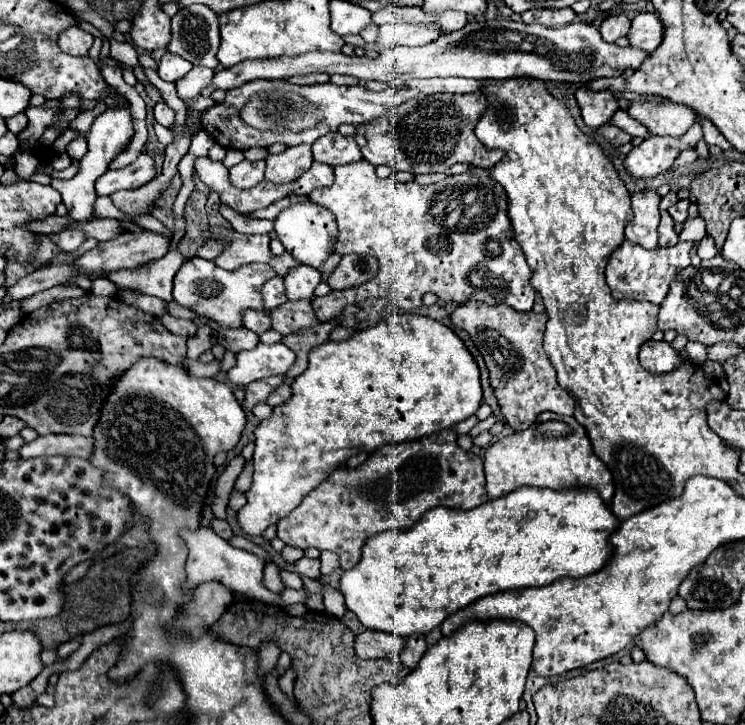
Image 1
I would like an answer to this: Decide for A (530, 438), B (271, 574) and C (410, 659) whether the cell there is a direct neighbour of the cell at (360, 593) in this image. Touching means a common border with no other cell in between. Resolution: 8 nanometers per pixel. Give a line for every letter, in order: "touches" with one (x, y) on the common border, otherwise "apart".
A: touches (555, 489)
B: apart
C: touches (415, 634)

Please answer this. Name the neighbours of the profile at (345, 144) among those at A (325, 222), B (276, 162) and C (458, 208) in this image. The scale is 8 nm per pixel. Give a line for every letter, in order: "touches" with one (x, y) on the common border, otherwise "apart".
A: apart
B: touches (311, 153)
C: touches (348, 163)

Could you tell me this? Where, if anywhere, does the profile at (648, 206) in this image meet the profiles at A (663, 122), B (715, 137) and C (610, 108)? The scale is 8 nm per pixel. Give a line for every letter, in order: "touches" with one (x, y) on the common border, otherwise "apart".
A: apart
B: apart
C: apart

